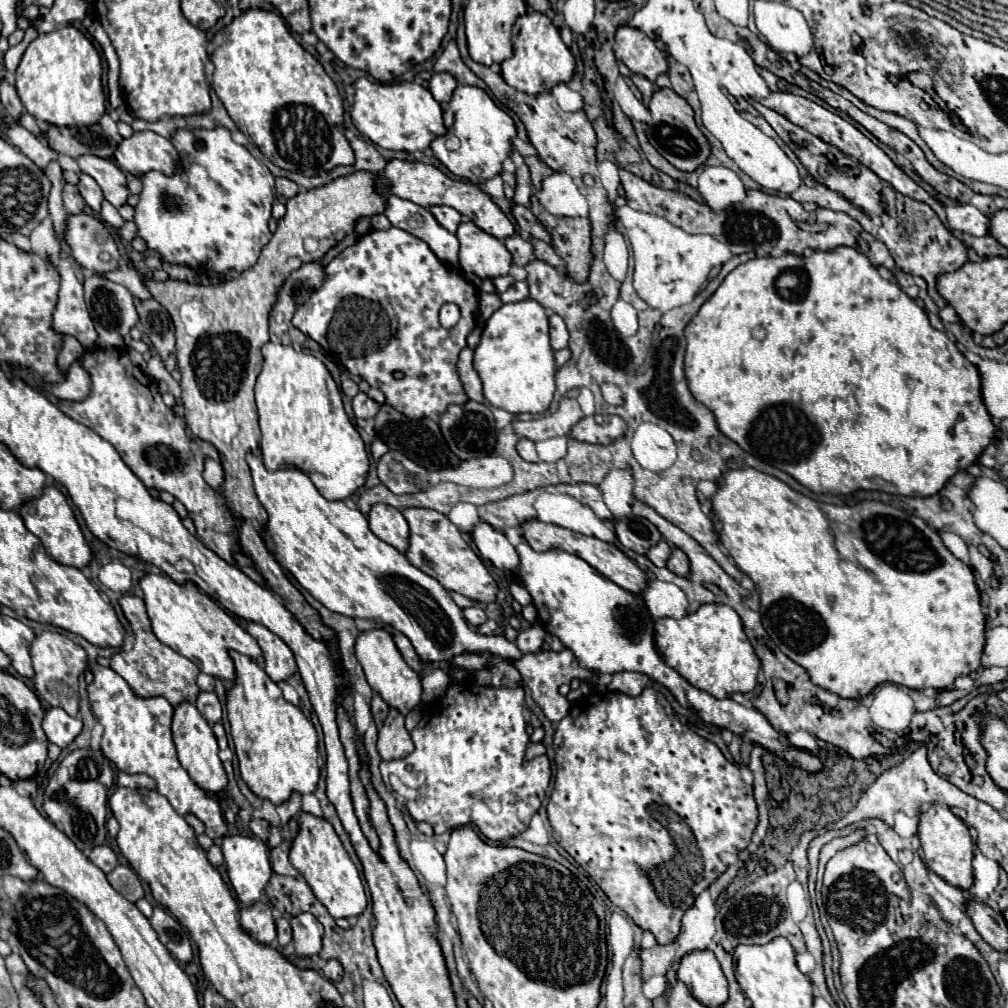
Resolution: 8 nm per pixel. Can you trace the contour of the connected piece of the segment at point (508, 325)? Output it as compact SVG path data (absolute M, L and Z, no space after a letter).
M534 300L504 304L498 308L482 330L480 344L474 350L474 370L484 388L484 400L490 406L510 414L542 414L548 410L554 396L554 352L548 338L548 316Z

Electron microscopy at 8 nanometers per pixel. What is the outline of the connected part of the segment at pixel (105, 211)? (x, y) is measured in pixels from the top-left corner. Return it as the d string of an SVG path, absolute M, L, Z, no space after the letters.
M102 202L102 210L100 210L100 214L102 214L102 220L106 222L106 224L110 224L110 226L114 226L116 230L124 224L124 220L122 220L122 216L118 214L118 210L110 204L110 202Z

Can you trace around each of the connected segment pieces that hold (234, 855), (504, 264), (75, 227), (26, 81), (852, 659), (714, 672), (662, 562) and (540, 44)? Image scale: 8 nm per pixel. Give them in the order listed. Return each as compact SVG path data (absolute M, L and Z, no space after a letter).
M226 836L222 852L238 900L254 904L272 874L266 844L254 836Z
M462 220L456 238L460 242L458 262L464 272L472 272L480 278L496 278L508 274L512 256L500 240L476 228L470 220Z
M76 214L68 216L66 240L72 248L76 262L96 274L112 272L120 266L120 252L108 226L94 216Z
M74 26L40 34L26 48L16 70L18 96L36 120L56 126L92 126L106 110L102 90L102 60L94 44Z
M754 468L744 470L730 470L722 476L718 492L710 498L712 506L716 510L716 516L722 520L720 530L720 542L728 550L728 554L734 558L738 568L758 586L760 590L760 612L762 612L762 624L768 632L768 636L774 640L774 644L796 664L800 664L812 678L812 682L828 692L838 694L840 698L852 698L860 700L866 698L876 686L884 682L892 682L898 686L906 686L910 690L944 690L954 684L958 676L968 676L976 672L982 662L982 650L984 650L984 632L986 632L986 616L980 606L980 592L976 588L974 572L968 564L964 564L960 558L956 558L942 542L940 534L932 530L922 518L904 514L884 502L860 502L856 506L834 506L810 500L808 496L792 490L782 480L764 474Z
M702 604L694 614L680 620L658 618L654 622L654 640L664 662L686 678L694 688L728 698L732 692L750 692L756 686L760 660L748 642L740 616L724 604Z
M660 540L654 548L650 548L650 552L648 552L646 556L648 556L648 558L650 558L650 562L652 562L652 564L656 564L658 568L666 566L666 560L668 560L668 556L670 556L670 546L668 546L668 542Z
M528 12L520 16L512 26L512 44L514 44L514 56L500 64L502 78L506 80L508 86L526 94L540 94L542 90L550 90L552 86L568 82L572 78L576 68L574 56L562 42L558 28L550 22L548 16L540 12Z

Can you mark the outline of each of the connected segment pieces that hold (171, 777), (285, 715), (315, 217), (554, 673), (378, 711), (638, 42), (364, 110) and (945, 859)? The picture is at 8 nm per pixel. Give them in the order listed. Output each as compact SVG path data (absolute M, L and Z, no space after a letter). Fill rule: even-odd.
M92 664L90 670L94 674L94 680L88 686L88 698L90 698L90 706L96 720L104 726L100 748L112 760L112 764L120 772L148 774L150 778L156 780L158 792L168 798L168 802L174 806L178 814L182 816L186 812L196 814L204 822L206 834L210 838L226 836L226 822L222 818L218 798L202 790L188 776L188 772L180 766L176 758L172 732L170 732L170 720L172 720L174 708L168 704L168 700L164 700L162 696L150 696L150 698L138 696L130 688L130 684L122 676L118 676L112 668Z
M230 650L236 678L226 692L230 734L236 746L242 780L248 788L272 804L282 804L292 792L314 792L318 770L318 734L302 710L284 700L280 686L270 680L252 658Z
M354 172L350 176L342 176L338 180L332 180L330 184L324 184L320 188L308 190L306 194L296 194L294 198L290 198L286 202L286 210L288 210L286 216L278 220L278 228L272 234L272 240L260 250L258 262L252 268L248 268L248 272L242 272L240 278L230 280L230 282L222 282L222 284L216 284L216 286L200 286L200 284L188 284L188 282L178 282L178 280L168 280L168 282L148 280L146 288L150 290L154 300L160 302L168 310L168 314L172 316L172 322L176 326L176 358L178 358L178 370L182 374L180 388L182 388L182 404L184 404L184 410L186 410L188 428L192 430L194 436L200 436L202 440L212 442L224 454L226 480L222 484L222 490L224 490L224 498L226 498L226 504L228 504L230 512L234 516L244 518L244 524L240 526L240 544L242 544L244 552L254 560L256 570L266 578L268 586L278 596L284 598L288 610L300 620L300 624L304 624L304 628L314 638L330 642L332 632L328 632L328 628L324 628L324 624L320 624L320 620L316 620L316 612L312 612L312 608L308 608L308 604L304 604L304 600L300 600L300 592L286 580L284 570L274 560L274 556L266 550L266 546L264 546L264 542L258 534L260 526L266 522L266 512L256 498L250 468L246 464L246 452L256 448L258 440L260 440L258 414L256 414L256 404L254 404L254 382L256 382L258 374L262 372L262 350L260 348L268 342L268 314L272 310L272 304L276 302L276 288L280 288L280 284L284 282L284 276L288 276L288 272L300 268L300 264L304 264L304 262L320 260L338 240L342 240L346 234L350 234L354 230L354 222L360 216L374 216L374 214L382 212L384 210L384 198L376 196L376 192L372 188L372 174ZM304 238L314 238L318 242L316 252L312 252L312 254L304 252L304 246L302 246ZM192 300L202 302L204 308L214 314L214 320L212 320L208 332L198 336L198 338L192 338L190 334L186 334L184 324L182 324L180 314L178 314L178 308L184 302L192 302Z
M564 648L562 652L538 650L538 652L532 652L532 654L524 654L518 660L510 660L510 664L522 674L522 682L530 688L534 702L542 708L543 713L546 714L546 718L550 722L560 722L568 714L568 700L564 696L560 696L558 688L562 684L570 684L574 678L578 678L582 682L588 682L588 680L594 678L594 672L582 668L578 664L574 652L568 650L568 648Z
M374 692L374 696L372 696L370 706L372 706L374 722L376 722L376 726L380 728L380 726L382 726L382 722L384 722L384 718L386 718L386 714L388 714L388 710L390 710L390 706L388 706L388 704L380 698L380 694L376 694L376 692Z
M620 26L616 30L614 54L618 62L624 62L632 72L656 80L658 74L668 70L666 54L654 46L654 42L640 30Z
M360 78L354 84L356 98L352 106L352 122L356 130L370 138L376 146L388 150L406 150L406 152L424 152L430 148L434 138L446 134L442 122L442 108L432 98L430 90L414 84L414 82L400 82L400 84L378 84L370 82L368 78Z
M930 806L928 810L920 812L920 822L918 822L918 838L922 842L924 858L926 864L948 884L968 890L972 886L972 838L968 832L968 826L950 812L948 806Z

